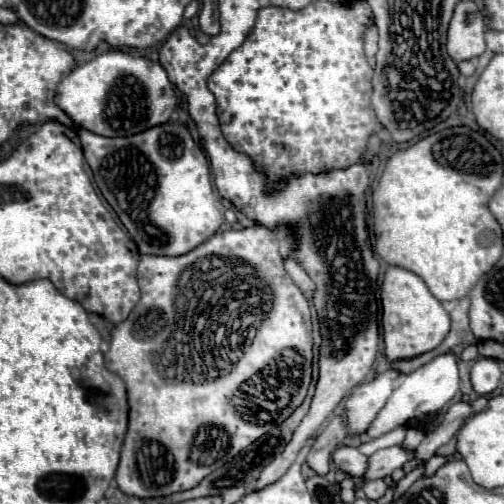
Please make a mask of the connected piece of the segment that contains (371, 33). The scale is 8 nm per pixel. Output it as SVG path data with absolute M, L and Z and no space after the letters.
M375 27L367 29L367 33L365 33L365 53L367 53L369 63L371 63L371 65L376 65L377 29L375 29Z

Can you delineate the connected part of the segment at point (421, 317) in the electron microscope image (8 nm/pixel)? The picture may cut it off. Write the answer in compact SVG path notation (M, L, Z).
M389 267L381 285L381 303L383 303L383 341L385 341L385 359L395 363L399 359L411 359L421 353L433 351L449 333L449 313L443 309L423 279L401 267Z

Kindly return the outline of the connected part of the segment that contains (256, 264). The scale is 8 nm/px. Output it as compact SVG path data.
M253 225L237 231L229 231L229 235L213 235L203 245L195 247L187 255L181 257L155 257L155 255L143 255L137 267L137 281L141 287L141 301L135 305L131 315L115 325L111 333L111 347L105 355L105 367L113 373L117 373L125 385L127 385L127 397L129 397L129 429L127 429L127 443L123 443L121 449L121 461L117 467L115 481L119 489L133 497L167 497L177 491L193 489L197 487L213 469L229 463L239 451L249 447L253 441L269 433L273 427L281 425L295 409L303 403L309 383L311 383L311 361L313 361L313 335L311 335L311 309L305 295L299 291L299 287L293 283L293 279L287 275L283 261L289 259L295 251L295 243L291 241L291 229L287 225L277 225L275 229L269 229L265 225Z

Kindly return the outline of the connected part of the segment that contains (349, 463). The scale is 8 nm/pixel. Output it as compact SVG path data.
M339 447L333 455L333 463L347 475L355 479L363 479L365 469L369 465L369 457L359 453L357 447Z

